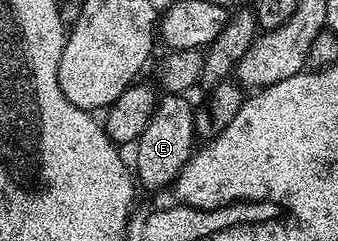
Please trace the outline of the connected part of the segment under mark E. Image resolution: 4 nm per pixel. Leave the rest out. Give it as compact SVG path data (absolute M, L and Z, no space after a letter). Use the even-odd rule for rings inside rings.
M164 94L155 104L155 112L153 117L149 117L149 125L145 125L145 133L141 133L133 147L138 186L142 190L144 187L147 193L171 186L181 169L191 160L196 147L195 111L190 101L183 95Z

